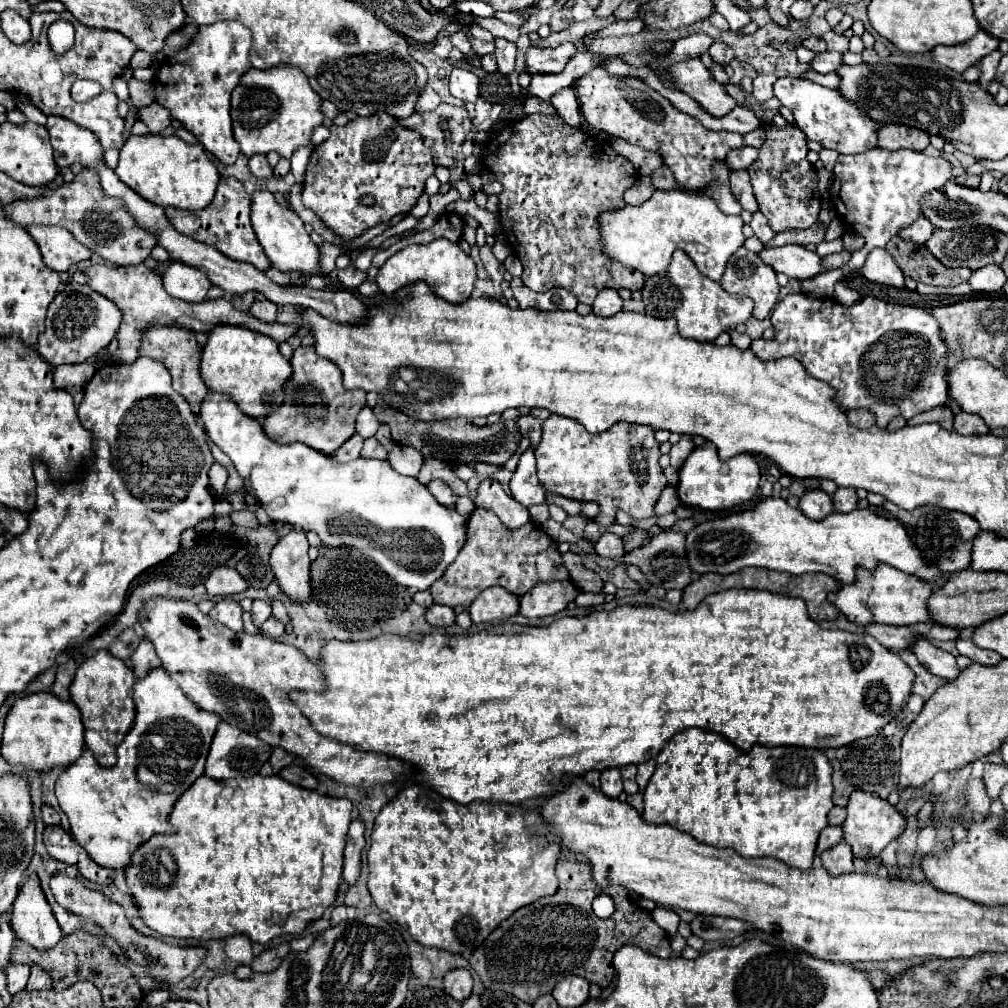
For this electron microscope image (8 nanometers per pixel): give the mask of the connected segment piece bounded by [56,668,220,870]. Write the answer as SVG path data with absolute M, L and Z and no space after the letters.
M152 668L152 672L144 676L144 680L136 680L134 706L136 720L118 746L118 762L112 768L96 764L94 754L86 748L82 756L56 780L56 798L70 820L70 834L74 836L74 840L88 852L88 856L96 864L118 870L130 864L130 854L150 836L174 832L168 822L168 814L180 794L186 792L190 784L204 774L208 748L216 732L216 724L220 722L220 716L216 716L214 712L204 712L196 704L192 704L192 700L184 696L180 686L172 682L168 672L164 672L164 668Z

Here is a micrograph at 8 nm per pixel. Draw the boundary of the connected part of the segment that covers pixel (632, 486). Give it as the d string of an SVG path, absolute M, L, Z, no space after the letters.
M550 414L542 424L542 440L536 448L538 480L552 494L560 494L578 502L598 502L600 512L596 516L596 522L602 526L614 524L616 508L624 510L634 520L642 520L652 516L652 508L658 502L660 492L666 488L666 478L658 466L660 456L660 442L654 438L654 430L644 424L614 424L608 428L608 432L588 434L586 428L574 420L568 420L560 414Z

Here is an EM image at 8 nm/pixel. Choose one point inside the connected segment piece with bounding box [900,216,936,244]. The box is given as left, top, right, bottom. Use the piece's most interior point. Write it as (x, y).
(919, 231)

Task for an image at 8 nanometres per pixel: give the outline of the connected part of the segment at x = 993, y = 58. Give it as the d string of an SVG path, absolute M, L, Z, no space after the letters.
M994 50L994 52L990 52L988 56L984 56L984 60L980 60L980 62L976 64L976 66L980 68L980 80L978 80L978 82L980 82L982 88L988 86L990 80L994 78L1000 58L1002 58L1002 52L1000 52L1000 50Z

